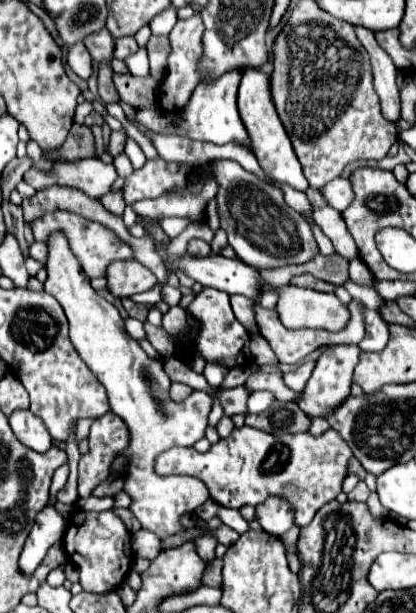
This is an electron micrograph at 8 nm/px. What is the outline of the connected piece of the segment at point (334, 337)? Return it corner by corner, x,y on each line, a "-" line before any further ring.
352,300
348,304
350,308
350,322
346,324
346,328
338,330
338,332
328,332
328,330
314,330
314,328
300,328
300,330
288,330
278,314
276,314
276,308
262,308
260,304
254,304
254,318
256,318
256,324
258,324
258,330
260,334
266,338
266,342
270,344
270,348
274,350
276,358
280,364
298,364
302,362
310,352
314,352
316,348
320,346
336,346
336,344
358,344
362,338
364,338
364,316
362,316
362,302
358,300

